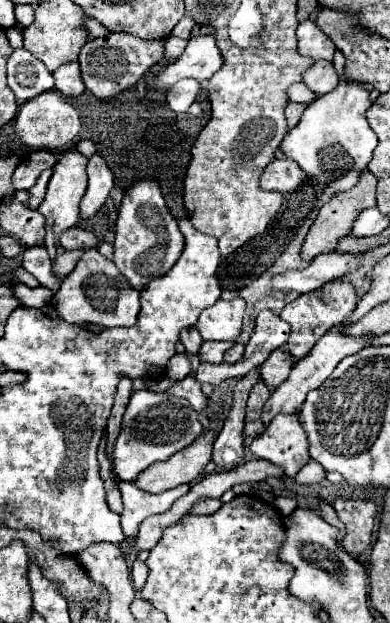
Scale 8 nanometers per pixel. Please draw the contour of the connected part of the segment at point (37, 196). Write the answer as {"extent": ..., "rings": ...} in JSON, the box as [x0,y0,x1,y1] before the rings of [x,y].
{"extent":[29,169,51,209],"rings":[[[51,169],[49,171],[43,171],[41,173],[41,177],[39,177],[39,183],[37,183],[37,187],[33,187],[33,189],[29,189],[29,193],[31,193],[31,199],[29,199],[29,207],[31,209],[37,209],[37,205],[43,201],[43,195],[45,195],[45,189],[47,189],[47,181],[49,181],[49,177],[51,177]]]}

